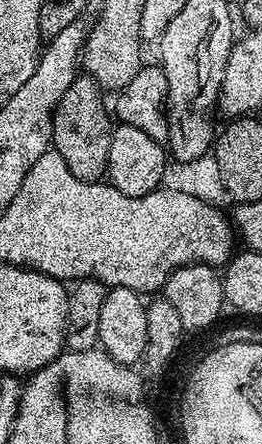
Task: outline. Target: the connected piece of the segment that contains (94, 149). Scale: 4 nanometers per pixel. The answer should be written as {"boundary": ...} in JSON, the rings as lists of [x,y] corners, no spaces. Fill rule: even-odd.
{"boundary":[[[79,76],[72,84],[68,84],[68,92],[60,96],[60,104],[56,104],[54,109],[54,137],[52,139],[52,149],[58,153],[68,164],[68,172],[85,182],[97,182],[106,173],[108,164],[108,144],[110,143],[110,132],[112,129],[112,114],[102,103],[104,90],[89,76]]]}

